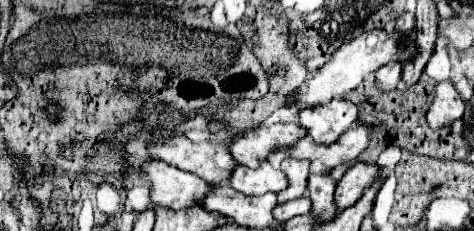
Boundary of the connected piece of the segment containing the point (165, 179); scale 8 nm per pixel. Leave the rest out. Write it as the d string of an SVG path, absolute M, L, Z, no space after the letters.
M164 161L144 163L142 173L152 181L152 201L174 211L184 207L200 207L200 199L204 199L204 195L208 195L214 187L198 175L180 171Z

